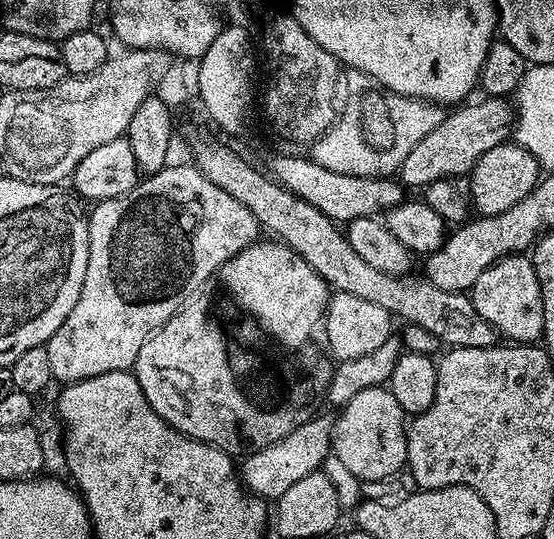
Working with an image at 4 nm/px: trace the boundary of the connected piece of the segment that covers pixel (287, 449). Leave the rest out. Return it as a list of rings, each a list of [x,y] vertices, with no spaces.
[[[315,414],[312,415],[311,419],[306,420],[302,426],[293,429],[289,434],[285,434],[285,438],[281,438],[277,442],[273,442],[246,457],[241,464],[241,479],[248,492],[262,498],[264,501],[275,502],[278,501],[281,494],[285,494],[285,490],[289,490],[289,486],[293,486],[293,482],[305,478],[305,474],[313,474],[320,471],[324,467],[327,456],[332,455],[332,452],[332,425],[325,417]]]

